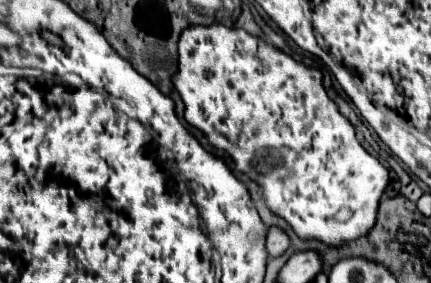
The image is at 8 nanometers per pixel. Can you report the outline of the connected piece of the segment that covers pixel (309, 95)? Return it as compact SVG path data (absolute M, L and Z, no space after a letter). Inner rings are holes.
M220 22L182 30L178 40L178 70L172 76L172 84L184 102L184 120L198 128L210 146L228 152L236 168L262 188L268 210L284 218L298 238L320 240L326 246L342 248L346 242L366 236L372 230L390 176L360 146L354 126L338 110L336 102L328 98L322 80L324 74L318 68L296 62L266 40ZM342 206L352 208L352 218L346 222L328 222Z

